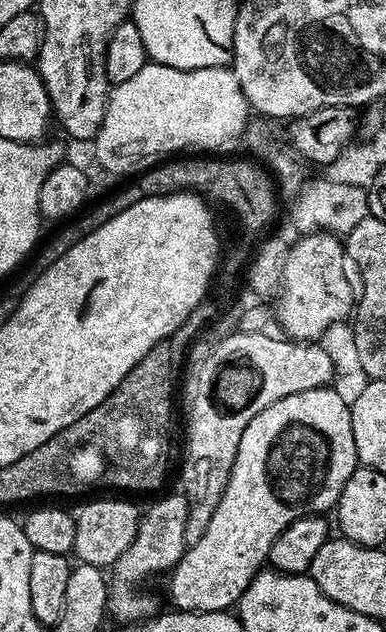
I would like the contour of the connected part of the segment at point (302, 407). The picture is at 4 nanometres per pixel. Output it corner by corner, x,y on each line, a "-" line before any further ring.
321,386
308,392
296,392
264,408
264,412
244,428
244,436
240,436
230,479
212,520
208,520
204,536
200,536
198,543
189,547
169,571
166,594
174,605
171,607
178,612
187,610
193,614
229,611
263,569
276,536
280,536
288,524
307,518
309,514
322,516
327,513
325,510
333,511
344,484
348,484
348,476
352,476
359,465
356,440
352,436
350,402
342,399
334,388

